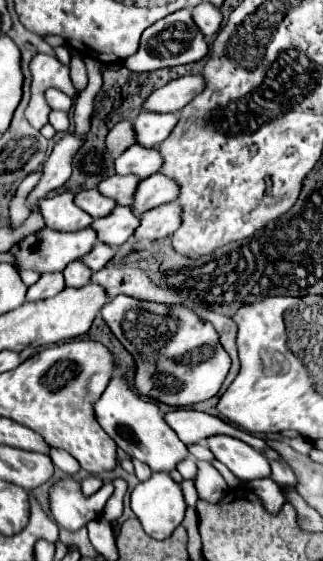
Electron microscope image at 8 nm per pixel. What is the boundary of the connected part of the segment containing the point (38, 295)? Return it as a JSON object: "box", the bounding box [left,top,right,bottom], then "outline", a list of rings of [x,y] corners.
{"box":[26,273,66,301],"outline":[[[44,273],[26,293],[26,301],[40,301],[40,299],[48,299],[54,297],[56,293],[60,293],[66,287],[66,281],[62,277],[62,273]]]}

